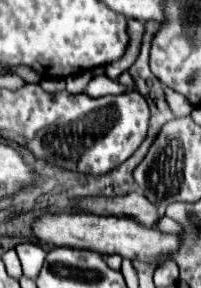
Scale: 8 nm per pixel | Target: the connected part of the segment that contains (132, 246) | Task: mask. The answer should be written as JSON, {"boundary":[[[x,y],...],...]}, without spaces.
{"boundary":[[[45,214],[33,224],[33,232],[39,240],[51,242],[55,246],[69,246],[79,250],[93,250],[101,256],[117,254],[127,260],[139,260],[153,266],[171,262],[171,254],[179,252],[181,238],[177,234],[165,234],[157,228],[147,228],[129,218],[115,216],[95,216],[95,214]]]}

